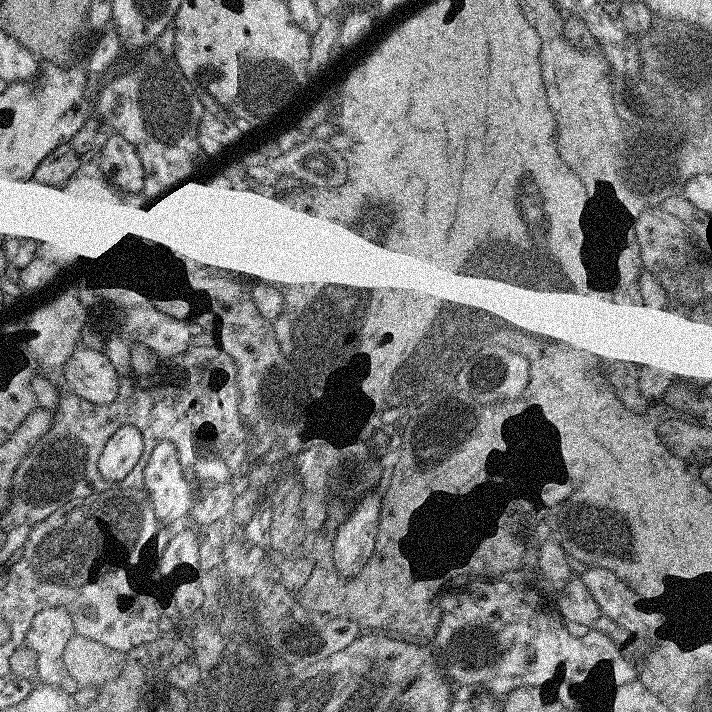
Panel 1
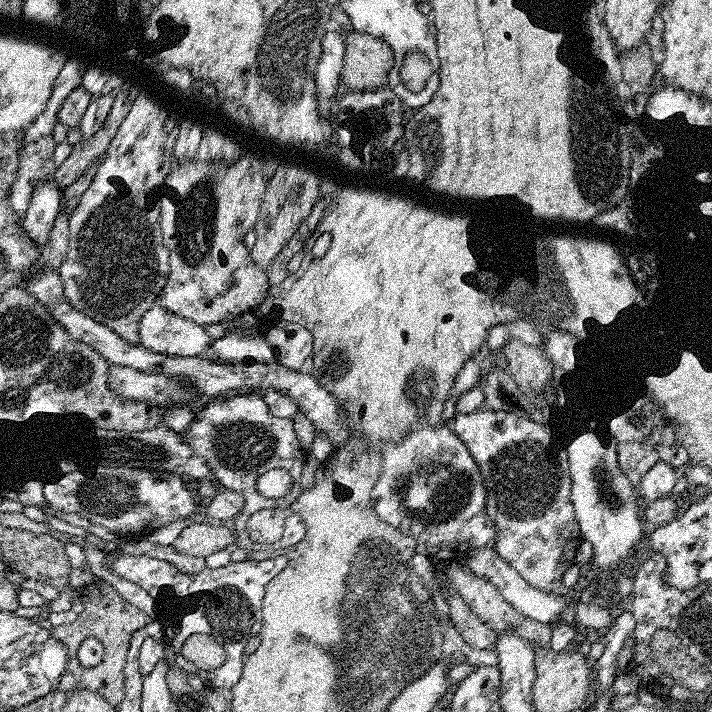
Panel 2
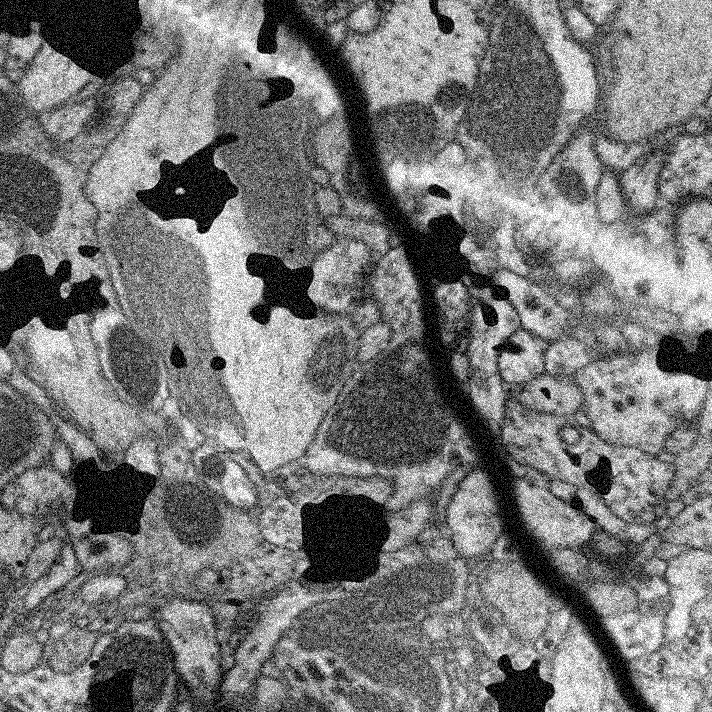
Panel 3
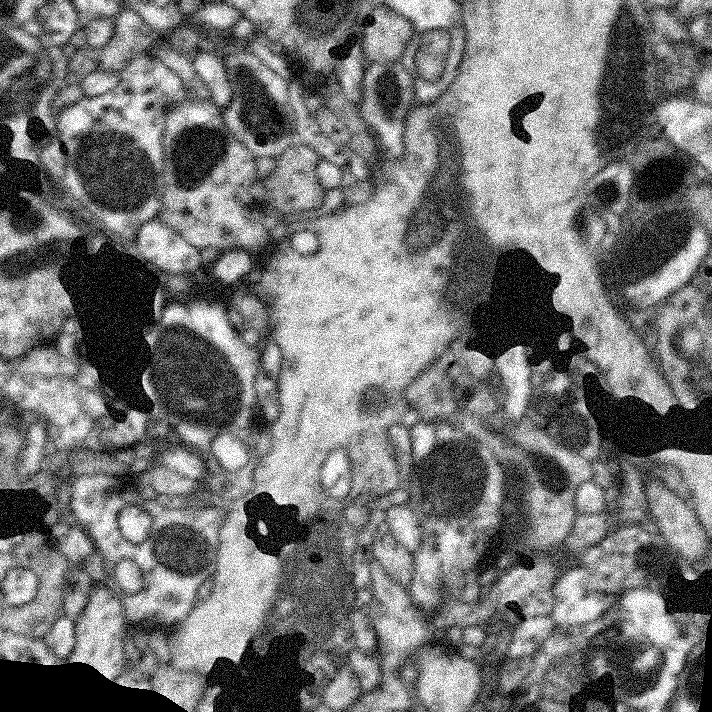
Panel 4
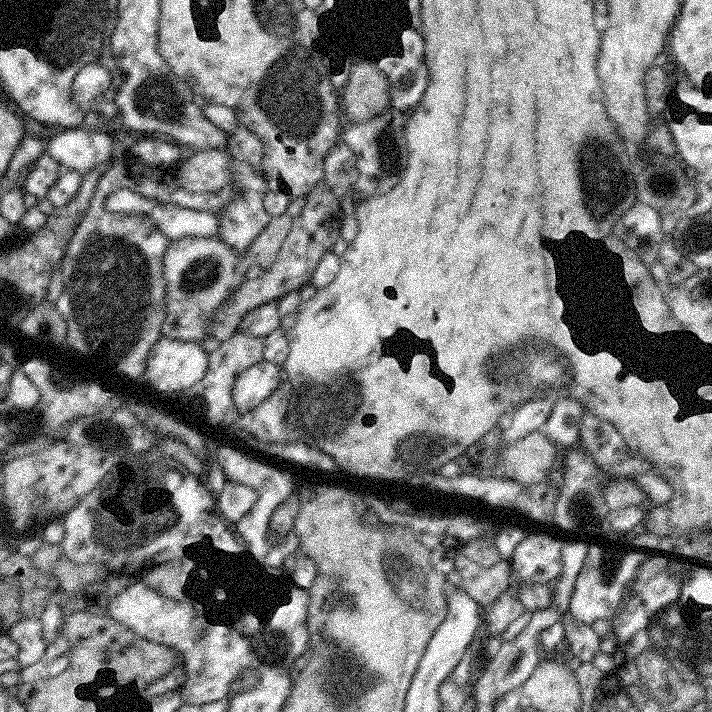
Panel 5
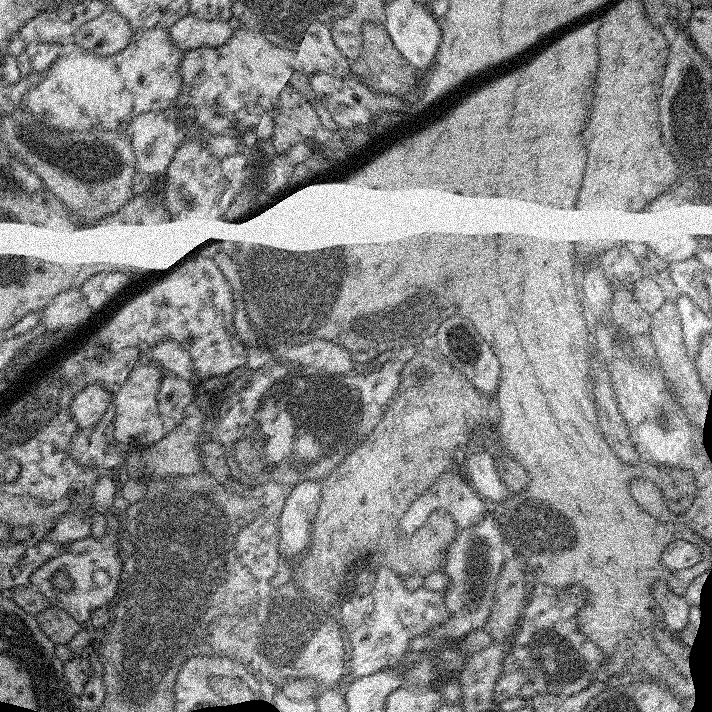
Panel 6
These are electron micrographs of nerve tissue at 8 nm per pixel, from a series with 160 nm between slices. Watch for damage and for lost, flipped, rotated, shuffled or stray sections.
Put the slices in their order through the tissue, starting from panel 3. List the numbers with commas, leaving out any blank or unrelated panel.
3, 1, 6, 5, 2, 4

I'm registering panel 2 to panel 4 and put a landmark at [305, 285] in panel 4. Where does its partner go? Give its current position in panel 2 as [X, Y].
[326, 314]

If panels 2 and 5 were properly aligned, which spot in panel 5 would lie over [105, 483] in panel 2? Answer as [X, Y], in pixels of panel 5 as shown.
[135, 488]

